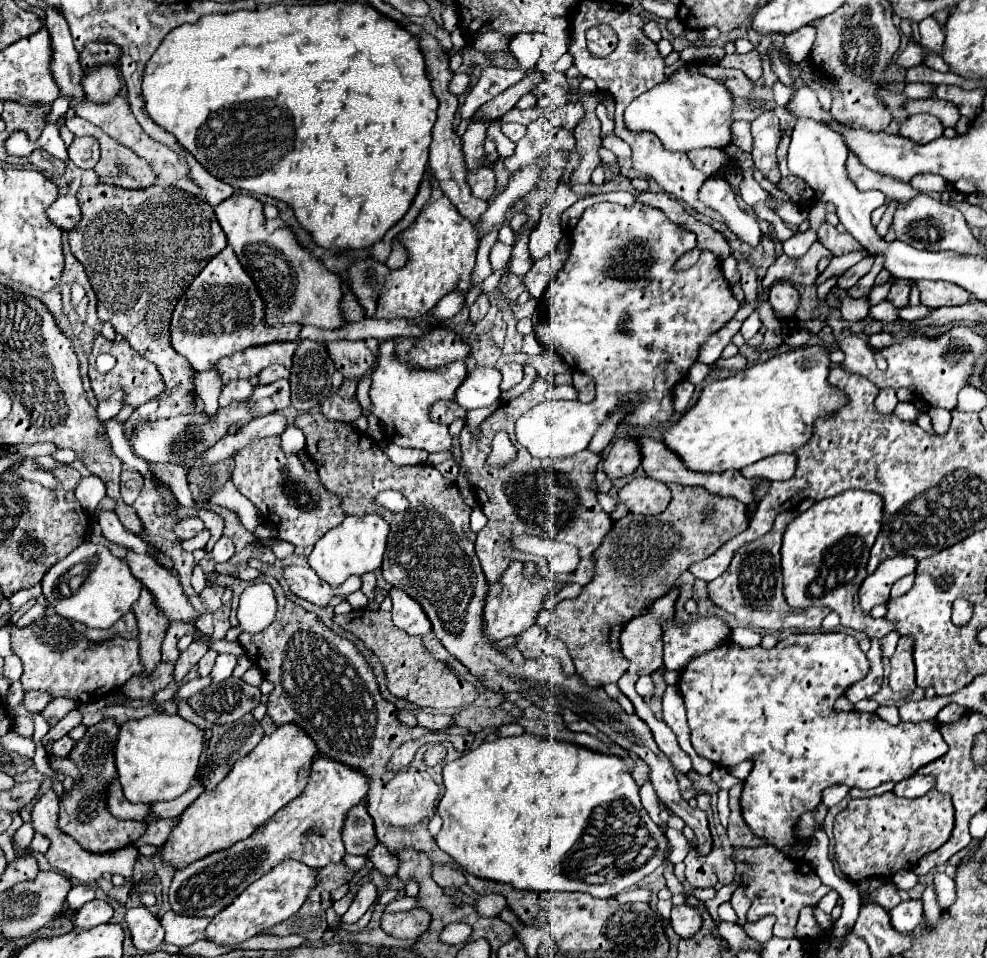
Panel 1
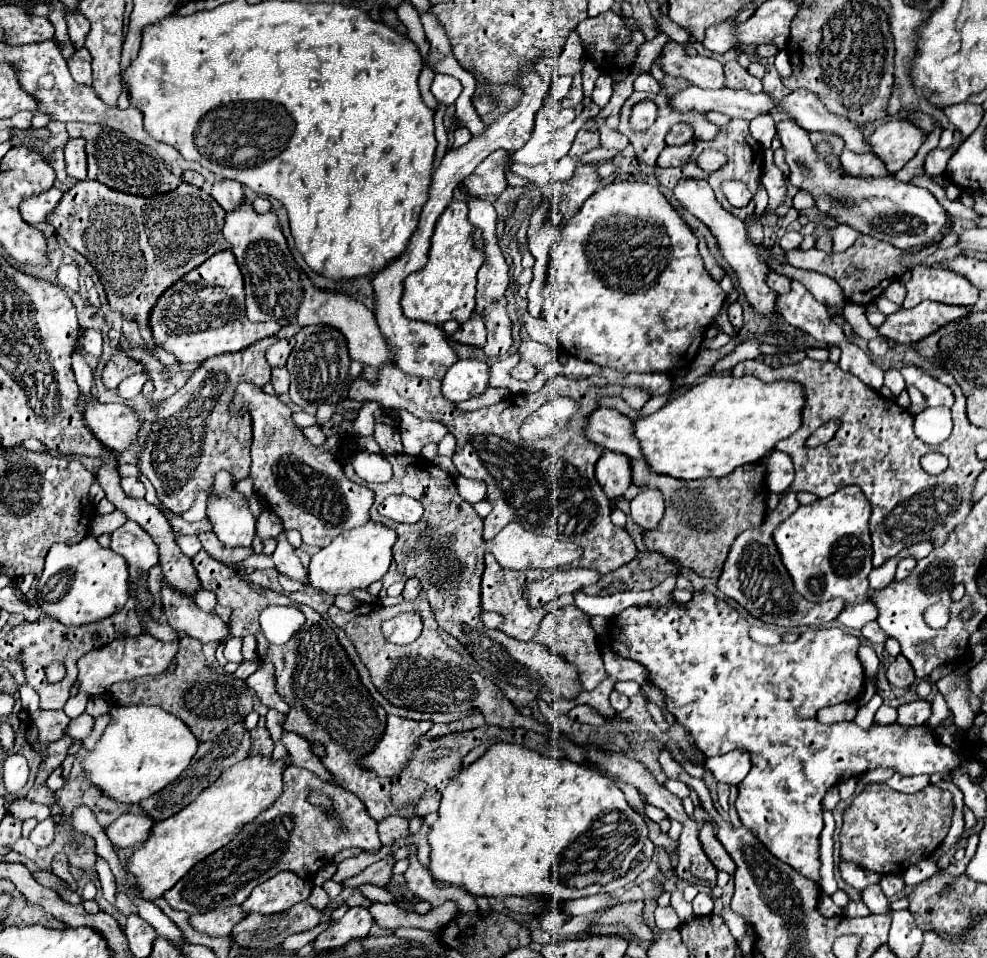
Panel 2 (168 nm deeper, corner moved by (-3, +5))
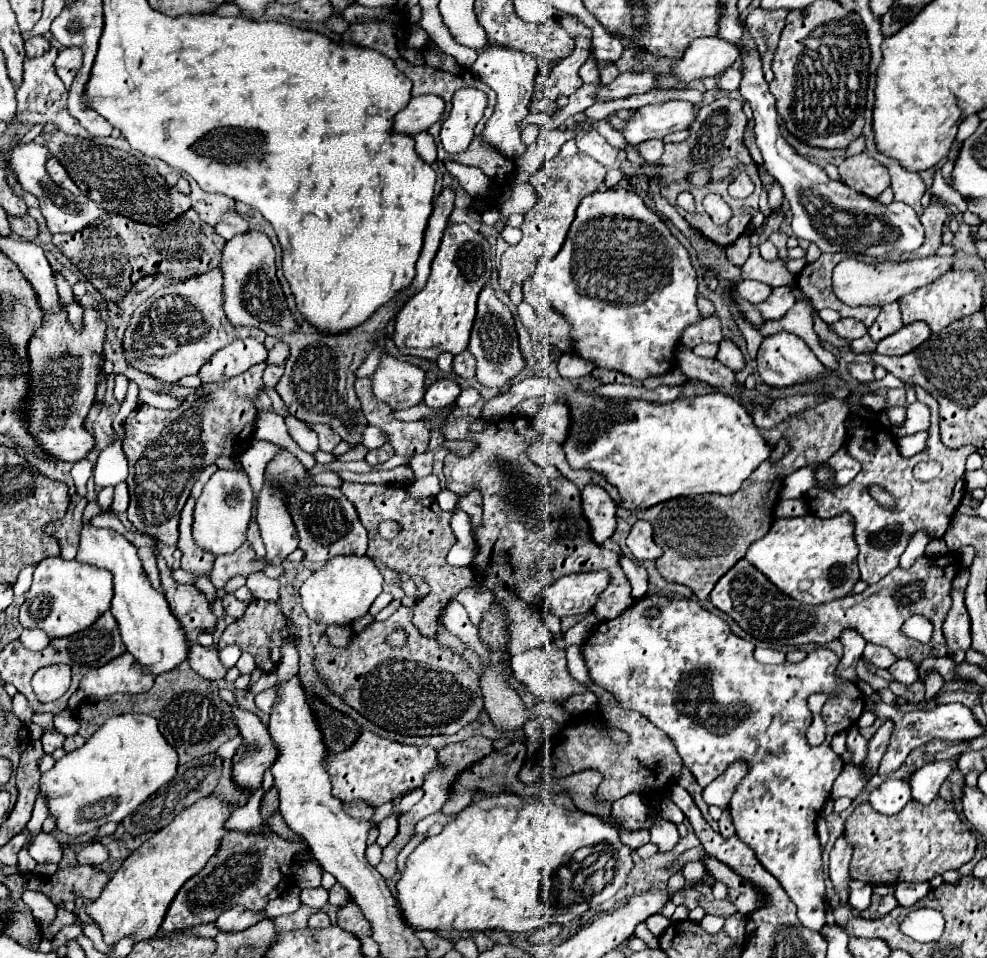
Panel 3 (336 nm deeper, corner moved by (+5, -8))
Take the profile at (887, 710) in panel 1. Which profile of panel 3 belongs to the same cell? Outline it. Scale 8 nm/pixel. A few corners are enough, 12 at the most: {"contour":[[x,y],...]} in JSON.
{"contour":[[858,726],[846,730],[848,748],[854,752],[854,764],[868,756],[868,740]]}

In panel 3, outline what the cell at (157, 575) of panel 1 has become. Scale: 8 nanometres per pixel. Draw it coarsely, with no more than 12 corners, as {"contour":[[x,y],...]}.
{"contour":[[190,642],[188,664],[206,680],[224,678],[216,646]]}

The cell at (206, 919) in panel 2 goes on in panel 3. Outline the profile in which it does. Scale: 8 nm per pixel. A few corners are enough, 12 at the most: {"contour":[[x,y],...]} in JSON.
{"contour":[[232,906],[214,922],[220,932],[240,932],[264,916]]}

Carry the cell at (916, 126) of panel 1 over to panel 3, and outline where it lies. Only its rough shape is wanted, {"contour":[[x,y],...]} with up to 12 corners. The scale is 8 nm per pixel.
{"contour":[[868,152],[846,158],[840,180],[878,198],[890,186],[888,168]]}

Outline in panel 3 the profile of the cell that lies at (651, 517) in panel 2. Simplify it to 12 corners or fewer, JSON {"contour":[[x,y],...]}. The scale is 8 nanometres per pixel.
{"contour":[[636,520],[626,538],[630,554],[656,560],[660,548],[652,540],[652,524]]}

